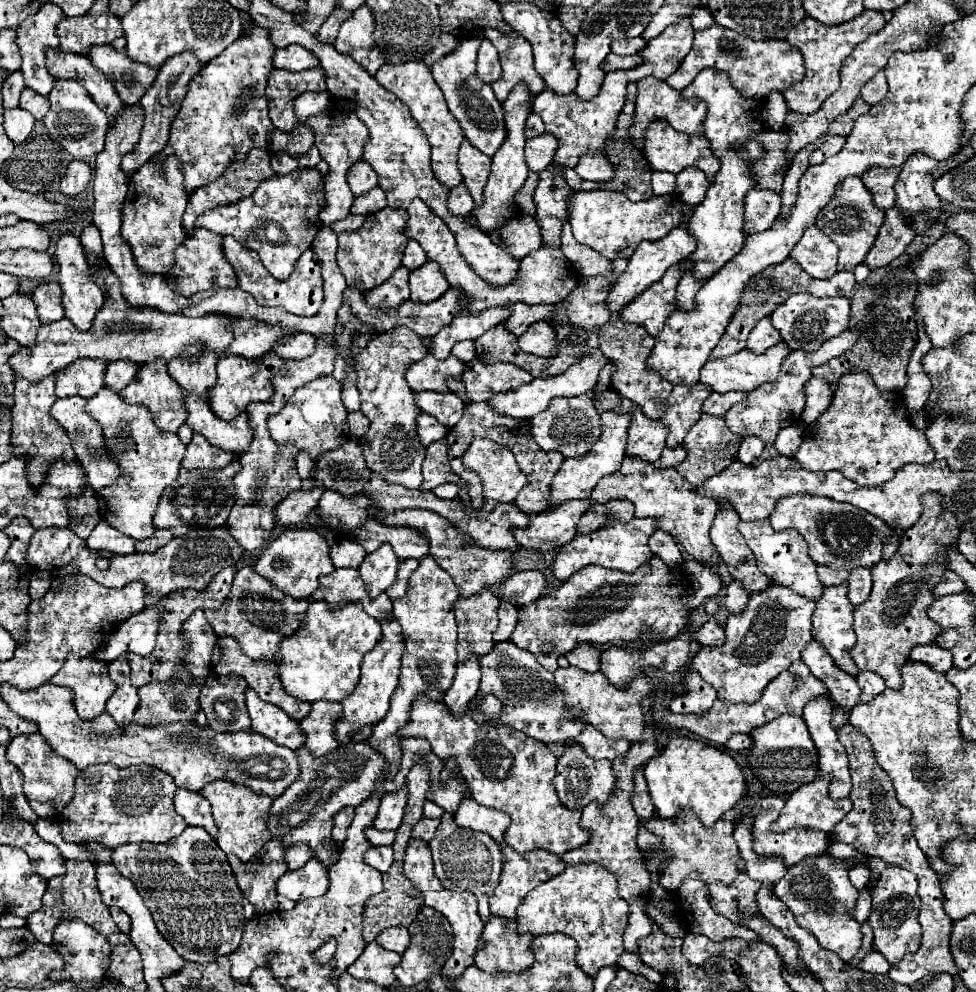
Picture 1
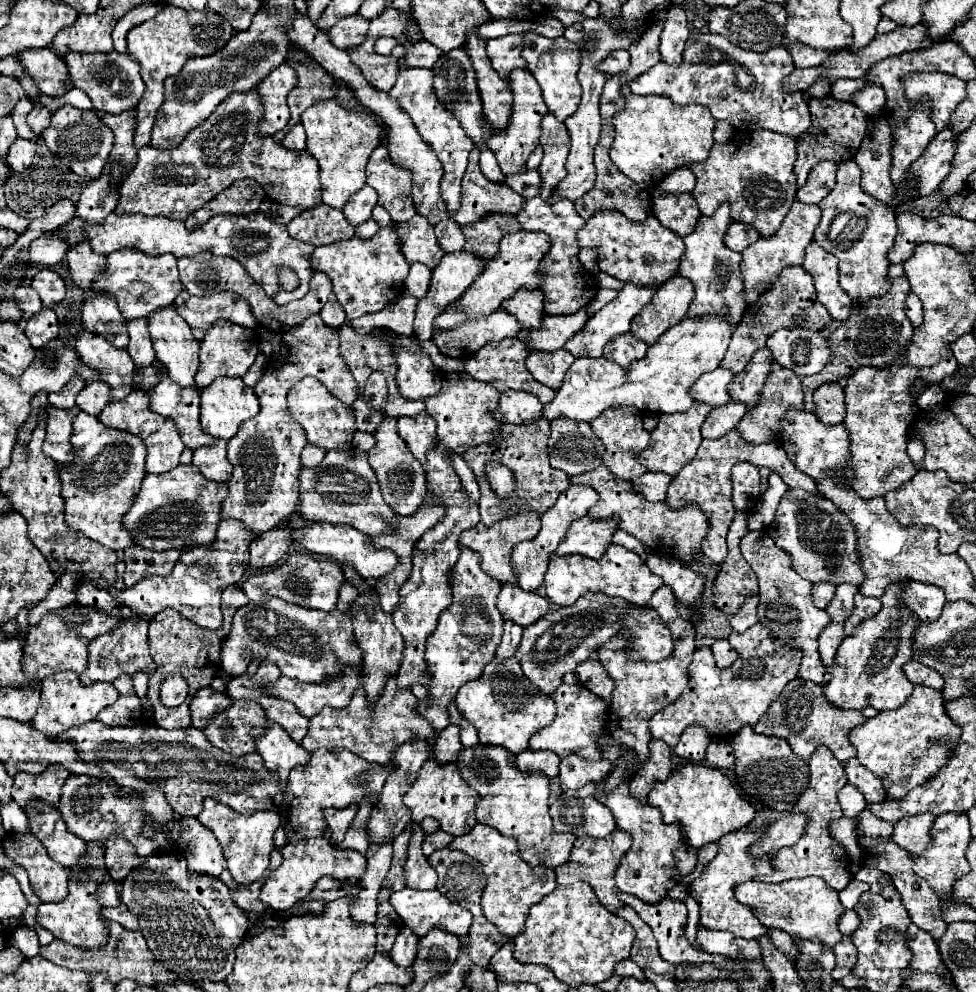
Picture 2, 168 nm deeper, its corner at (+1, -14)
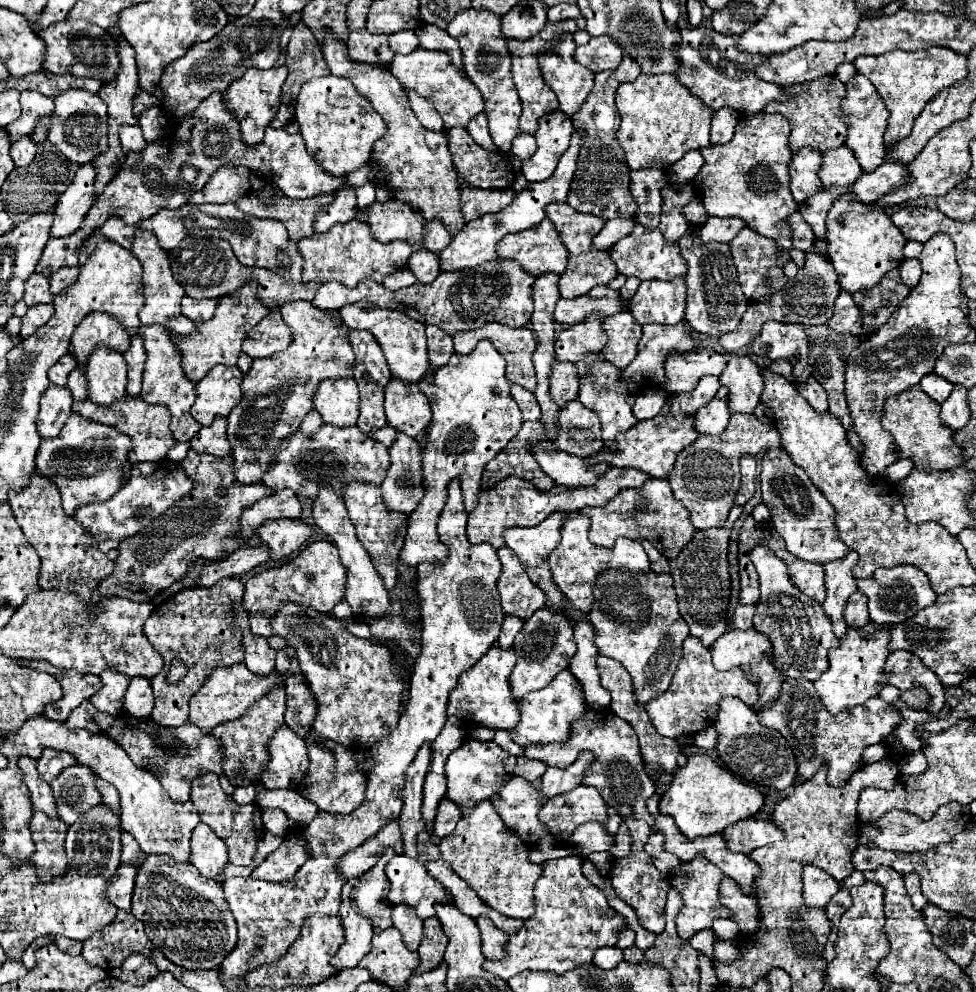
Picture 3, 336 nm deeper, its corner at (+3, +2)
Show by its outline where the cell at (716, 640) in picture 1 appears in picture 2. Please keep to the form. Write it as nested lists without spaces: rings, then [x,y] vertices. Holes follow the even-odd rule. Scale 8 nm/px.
[[[715,640],[713,646],[711,646],[711,652],[713,652],[719,668],[731,666],[735,662],[735,658],[737,658],[737,652],[731,648],[731,644],[727,640]]]

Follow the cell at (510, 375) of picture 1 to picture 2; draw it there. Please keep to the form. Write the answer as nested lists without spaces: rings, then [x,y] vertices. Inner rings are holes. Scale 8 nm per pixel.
[[[505,390],[499,394],[499,402],[495,412],[495,420],[509,422],[509,424],[531,424],[535,418],[541,418],[543,404],[523,390]]]

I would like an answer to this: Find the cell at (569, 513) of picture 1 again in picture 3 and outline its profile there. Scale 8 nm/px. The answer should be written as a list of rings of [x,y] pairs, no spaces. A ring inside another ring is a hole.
[[[649,478],[647,484],[643,484],[639,488],[625,488],[607,506],[585,508],[585,510],[581,510],[581,514],[587,514],[591,518],[589,540],[595,546],[613,548],[615,538],[619,538],[619,536],[625,536],[631,540],[643,538],[643,540],[663,546],[663,548],[659,548],[659,552],[667,560],[675,558],[695,532],[695,528],[689,520],[689,512],[685,510],[685,506],[679,500],[675,500],[671,486],[665,478],[663,480]]]

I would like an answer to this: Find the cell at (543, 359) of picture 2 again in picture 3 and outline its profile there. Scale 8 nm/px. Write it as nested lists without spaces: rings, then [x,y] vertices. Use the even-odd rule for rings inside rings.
[[[555,360],[549,382],[551,382],[551,396],[561,408],[565,408],[567,402],[577,398],[579,380],[577,380],[577,368],[573,364]]]

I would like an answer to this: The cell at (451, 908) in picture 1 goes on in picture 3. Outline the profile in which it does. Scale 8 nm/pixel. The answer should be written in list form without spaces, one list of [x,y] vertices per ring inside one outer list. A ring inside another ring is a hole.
[[[405,854],[393,856],[385,866],[385,874],[391,882],[389,902],[411,906],[422,920],[435,916],[435,904],[451,900],[447,890],[425,872],[421,860]]]

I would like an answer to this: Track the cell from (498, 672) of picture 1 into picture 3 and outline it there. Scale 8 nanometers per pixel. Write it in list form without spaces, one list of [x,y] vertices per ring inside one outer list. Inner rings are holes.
[[[493,646],[473,668],[461,674],[457,688],[449,694],[447,714],[457,716],[461,722],[479,722],[495,730],[513,728],[519,720],[517,702],[513,702],[513,696],[509,692],[509,676],[513,666],[515,666],[515,652]]]

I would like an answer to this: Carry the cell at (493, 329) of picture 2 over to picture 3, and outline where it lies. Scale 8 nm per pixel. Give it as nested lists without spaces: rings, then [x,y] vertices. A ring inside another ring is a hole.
[[[493,260],[469,270],[441,272],[433,284],[415,282],[413,286],[397,292],[383,288],[375,280],[361,280],[361,284],[357,284],[357,288],[353,290],[345,288],[343,284],[329,282],[319,286],[311,304],[319,310],[341,310],[345,304],[353,304],[359,300],[373,300],[373,304],[405,312],[409,318],[417,322],[435,324],[447,334],[455,334],[461,330],[475,330],[491,320],[519,328],[531,320],[533,314],[531,288],[535,280],[537,276],[529,276],[529,272],[525,272],[521,264],[517,264],[517,260]]]

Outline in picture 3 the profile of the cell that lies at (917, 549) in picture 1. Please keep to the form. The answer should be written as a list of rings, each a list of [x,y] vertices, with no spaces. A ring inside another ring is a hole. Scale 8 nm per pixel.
[[[849,628],[847,634],[841,638],[841,646],[829,652],[829,670],[815,682],[817,696],[821,698],[823,706],[829,714],[839,714],[845,708],[859,706],[867,702],[871,696],[881,692],[881,668],[889,656],[889,632],[881,628],[881,632],[873,632],[869,640],[861,640],[855,628]]]

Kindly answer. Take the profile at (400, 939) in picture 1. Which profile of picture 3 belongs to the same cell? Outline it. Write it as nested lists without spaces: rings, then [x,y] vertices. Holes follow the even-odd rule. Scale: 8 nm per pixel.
[[[393,906],[391,912],[393,918],[393,926],[401,932],[403,942],[409,950],[417,950],[423,938],[423,920],[409,908],[409,906]]]

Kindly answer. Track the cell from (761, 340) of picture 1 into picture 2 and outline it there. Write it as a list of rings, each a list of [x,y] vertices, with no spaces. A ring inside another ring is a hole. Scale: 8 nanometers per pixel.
[[[767,346],[753,352],[747,368],[735,374],[735,380],[731,384],[731,398],[737,402],[745,402],[747,408],[751,408],[757,402],[757,396],[761,392],[767,374],[771,372],[771,364],[773,364],[773,356]]]

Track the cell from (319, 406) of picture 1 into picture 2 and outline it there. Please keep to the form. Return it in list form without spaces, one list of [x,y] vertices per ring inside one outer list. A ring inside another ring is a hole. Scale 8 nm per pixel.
[[[305,376],[299,384],[295,384],[287,396],[289,408],[287,414],[303,426],[307,434],[307,442],[319,446],[323,450],[347,450],[351,448],[351,438],[355,432],[355,420],[351,416],[351,408],[337,400],[319,380],[313,376]]]

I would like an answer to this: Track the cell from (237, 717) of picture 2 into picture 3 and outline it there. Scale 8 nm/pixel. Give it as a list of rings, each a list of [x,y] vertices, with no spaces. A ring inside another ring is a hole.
[[[273,688],[261,700],[251,704],[241,718],[237,718],[229,724],[219,724],[211,732],[223,748],[223,772],[233,786],[249,786],[249,784],[261,782],[259,780],[261,772],[269,764],[269,750],[267,750],[269,740],[273,738],[275,730],[285,722],[283,720],[285,700],[287,700],[285,688]]]

